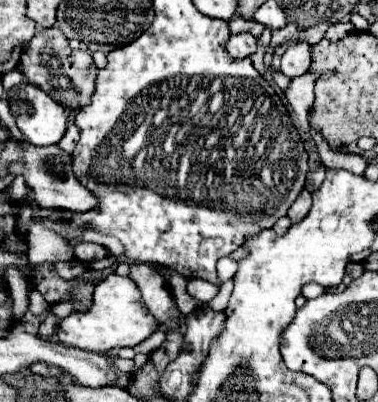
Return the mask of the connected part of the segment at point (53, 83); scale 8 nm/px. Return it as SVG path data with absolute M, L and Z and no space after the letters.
M43 29L35 33L21 55L23 75L37 87L41 87L51 99L63 105L69 111L79 111L91 103L91 95L95 91L97 67L93 65L93 55L87 51L73 51L69 47L67 37L57 29Z

